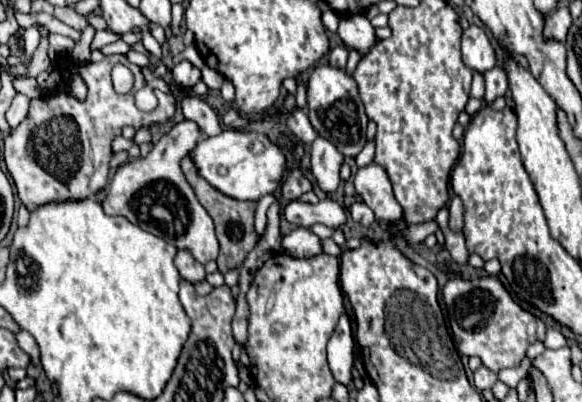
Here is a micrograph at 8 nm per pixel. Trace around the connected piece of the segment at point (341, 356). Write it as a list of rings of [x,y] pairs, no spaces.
[[[344,312],[328,342],[328,364],[330,370],[334,372],[336,382],[348,384],[352,380],[352,362],[354,362],[354,336],[350,328],[350,318]]]

